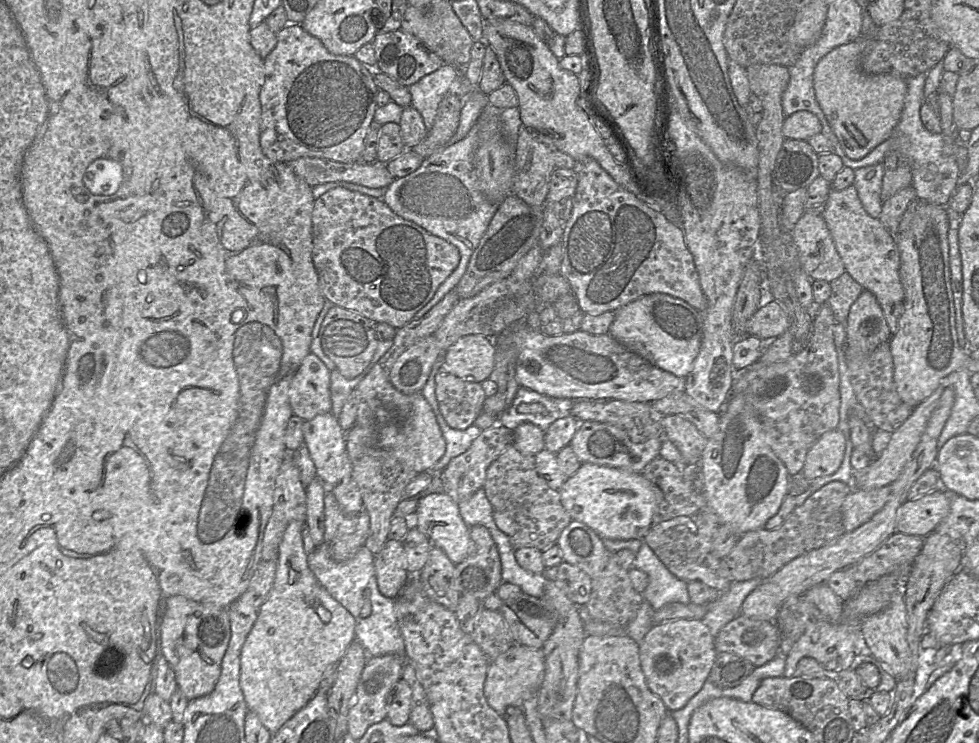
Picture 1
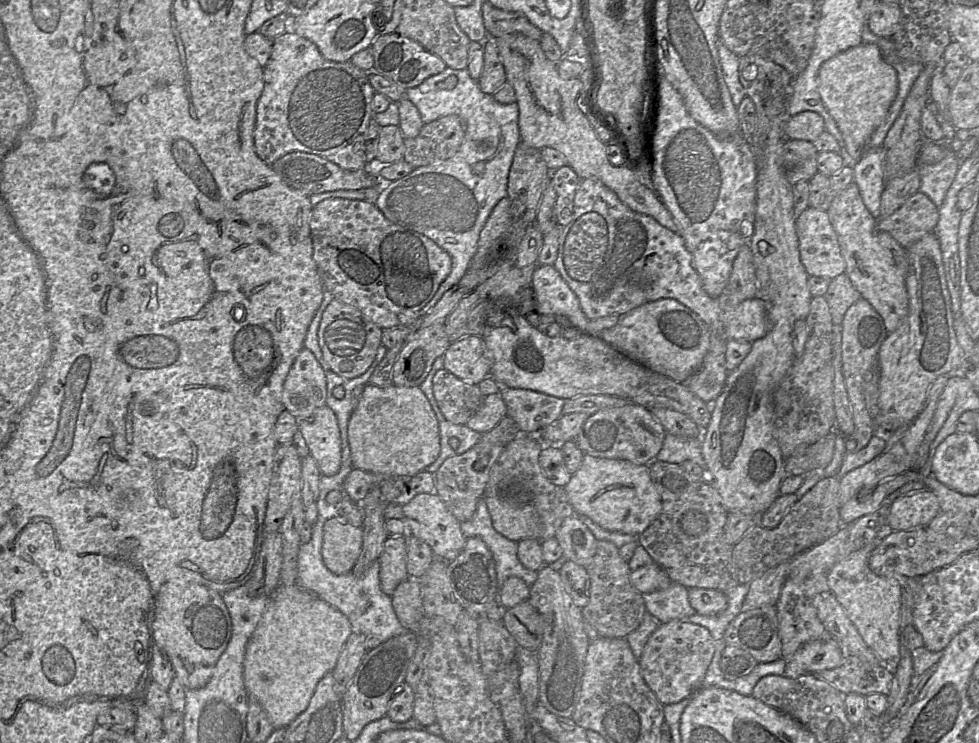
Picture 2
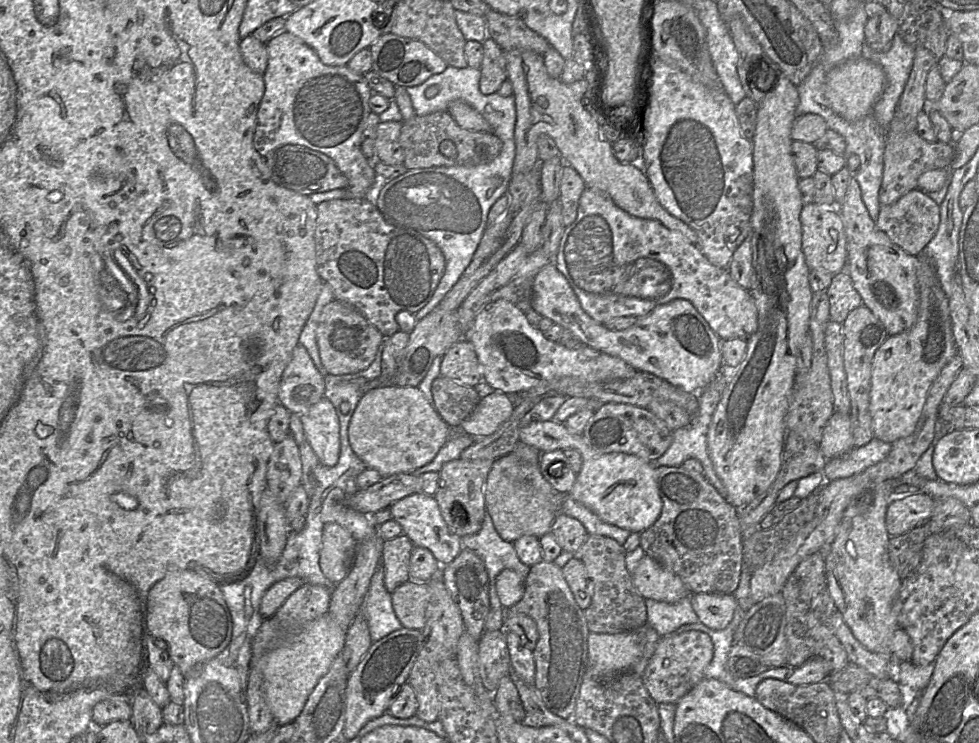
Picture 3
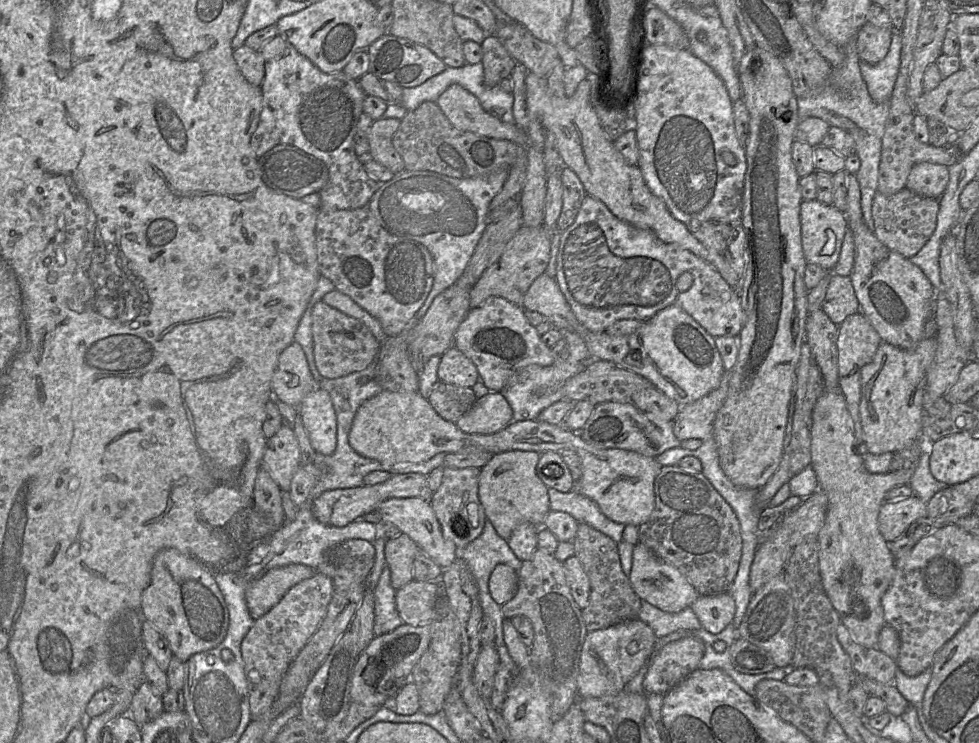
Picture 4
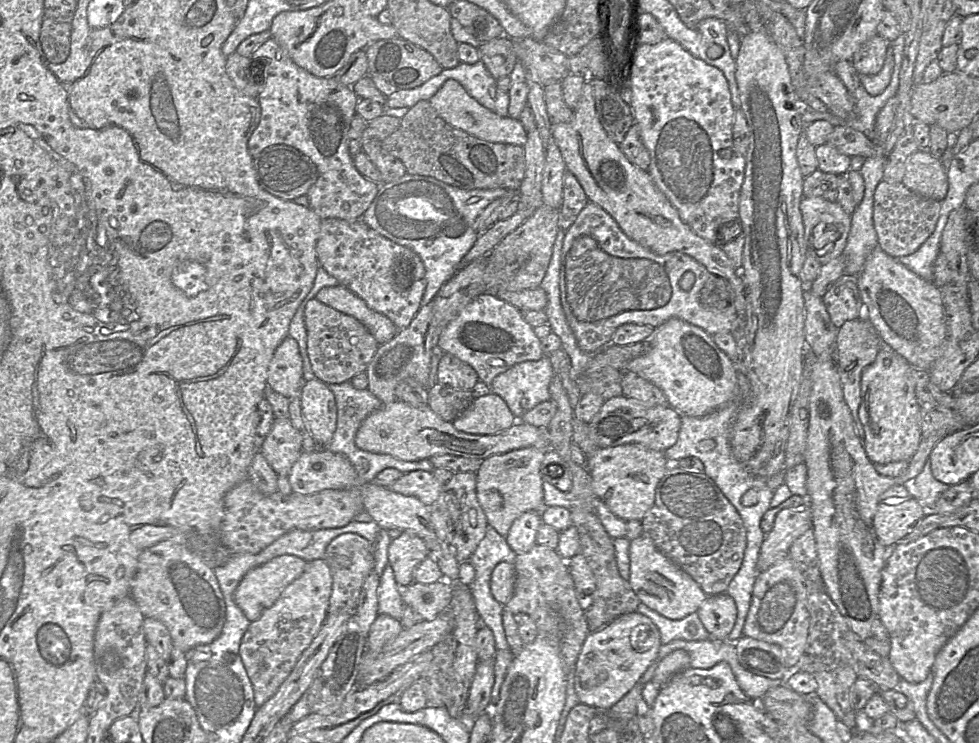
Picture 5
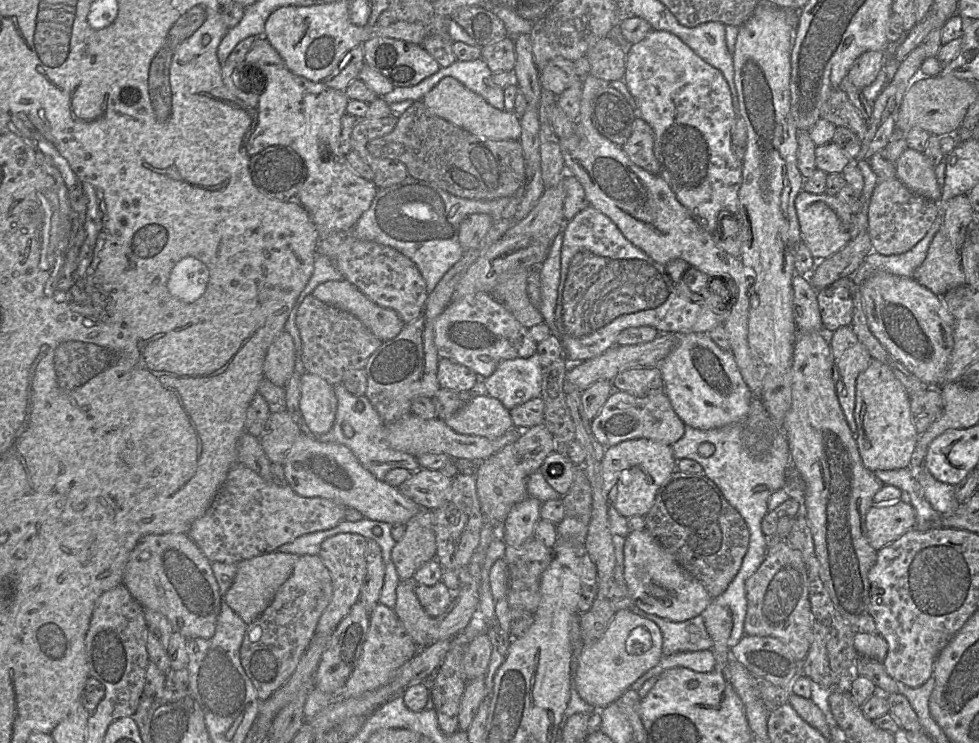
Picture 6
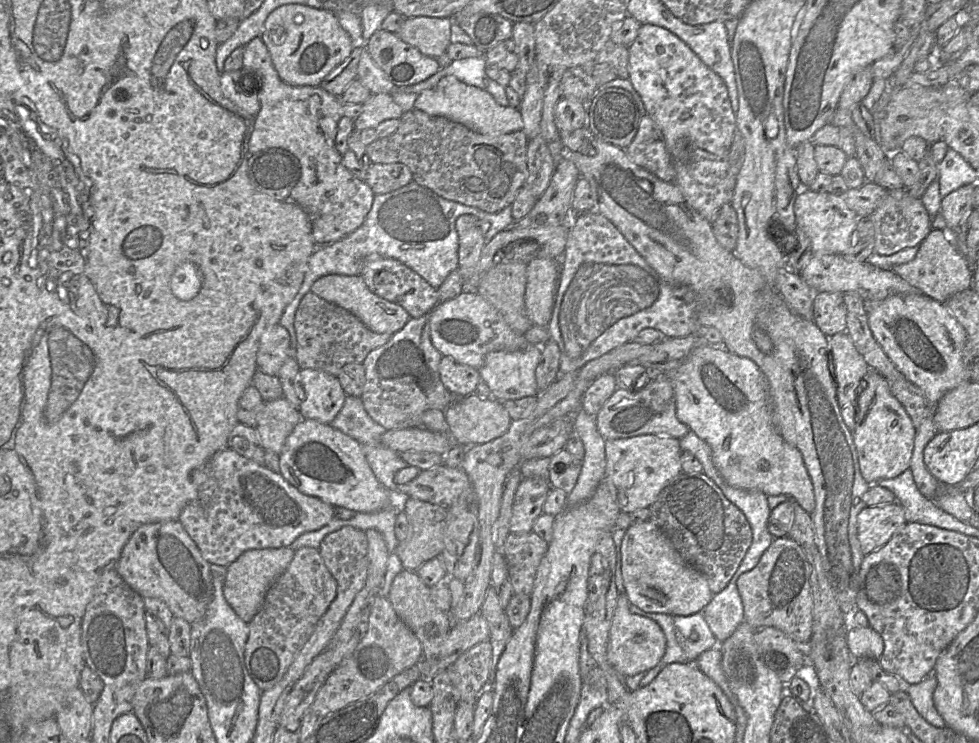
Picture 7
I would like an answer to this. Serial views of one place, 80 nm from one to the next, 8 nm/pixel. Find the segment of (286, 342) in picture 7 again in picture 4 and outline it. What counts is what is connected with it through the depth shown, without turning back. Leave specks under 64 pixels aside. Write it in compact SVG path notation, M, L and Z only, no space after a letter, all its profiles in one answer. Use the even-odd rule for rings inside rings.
M291 343L278 358L272 377L272 392L275 401L299 408L303 399L318 387L299 343Z

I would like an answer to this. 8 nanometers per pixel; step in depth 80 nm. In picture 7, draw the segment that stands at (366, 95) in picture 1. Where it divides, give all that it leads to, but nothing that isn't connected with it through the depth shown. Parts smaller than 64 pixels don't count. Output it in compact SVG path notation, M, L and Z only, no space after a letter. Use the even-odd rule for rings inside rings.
M260 37L244 46L241 75L254 77L259 84L260 110L254 117L248 150L250 154L268 148L288 150L298 160L301 174L290 192L290 200L307 214L317 246L343 239L364 222L374 200L369 185L355 177L344 165L335 148L337 124L342 115L342 101L320 86L295 86L279 77L269 51Z

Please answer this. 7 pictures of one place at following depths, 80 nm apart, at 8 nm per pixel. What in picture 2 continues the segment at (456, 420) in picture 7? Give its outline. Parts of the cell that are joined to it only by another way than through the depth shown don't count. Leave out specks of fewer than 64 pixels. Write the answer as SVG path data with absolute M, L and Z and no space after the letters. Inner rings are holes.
M500 392L483 398L477 412L467 421L466 426L484 434L498 425L507 414L506 404Z

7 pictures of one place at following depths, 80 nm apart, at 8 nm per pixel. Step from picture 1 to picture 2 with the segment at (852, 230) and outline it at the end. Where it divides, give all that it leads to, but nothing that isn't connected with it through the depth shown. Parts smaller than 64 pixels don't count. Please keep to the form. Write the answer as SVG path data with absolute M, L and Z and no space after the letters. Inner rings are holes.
M854 181L845 190L835 194L827 212L838 236L846 264L845 273L861 297L882 317L888 334L894 332L908 313L909 300L905 285L908 271L907 250L888 232L877 229L877 219L864 205Z

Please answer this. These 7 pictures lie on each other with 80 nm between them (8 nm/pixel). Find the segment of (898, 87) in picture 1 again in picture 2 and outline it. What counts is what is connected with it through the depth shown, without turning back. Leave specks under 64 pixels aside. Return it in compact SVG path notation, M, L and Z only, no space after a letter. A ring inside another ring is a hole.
M861 43L825 61L819 70L818 90L835 120L850 156L859 159L869 147L874 131L885 120L898 93L896 70L882 57L876 44Z

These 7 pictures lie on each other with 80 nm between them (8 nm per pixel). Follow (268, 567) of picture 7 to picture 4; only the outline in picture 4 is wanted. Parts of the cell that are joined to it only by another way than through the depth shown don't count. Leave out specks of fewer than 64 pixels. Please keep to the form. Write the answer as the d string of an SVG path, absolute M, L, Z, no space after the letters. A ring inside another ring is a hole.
M289 564L266 572L246 589L245 599L250 615L259 619L283 598L297 583L311 578L315 570L304 564Z

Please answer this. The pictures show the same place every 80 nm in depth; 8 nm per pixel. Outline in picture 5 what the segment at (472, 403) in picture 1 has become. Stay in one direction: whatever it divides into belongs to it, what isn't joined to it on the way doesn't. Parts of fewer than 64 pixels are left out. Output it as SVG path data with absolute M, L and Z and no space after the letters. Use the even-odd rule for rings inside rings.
M441 383L428 389L428 406L445 421L455 420L474 399L471 390L455 389Z

